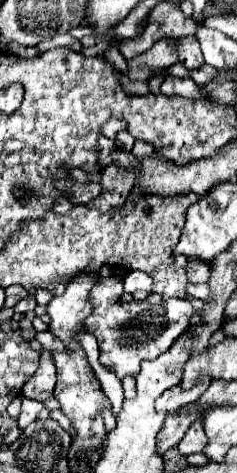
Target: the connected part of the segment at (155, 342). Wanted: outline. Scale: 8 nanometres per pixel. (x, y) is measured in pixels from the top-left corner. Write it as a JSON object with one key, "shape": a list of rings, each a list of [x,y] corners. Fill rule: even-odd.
{"shape":[[[99,278],[91,290],[91,314],[83,320],[87,332],[91,332],[99,342],[99,364],[111,370],[119,380],[125,376],[137,376],[143,360],[155,360],[159,354],[167,352],[171,344],[187,330],[189,318],[195,314],[193,306],[181,298],[167,298],[163,294],[149,294],[143,302],[119,302],[123,288],[119,288],[119,278]]]}

